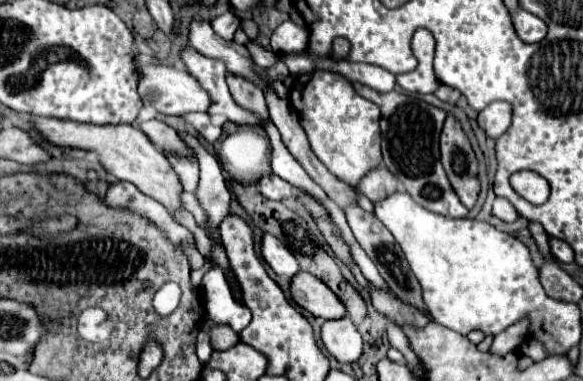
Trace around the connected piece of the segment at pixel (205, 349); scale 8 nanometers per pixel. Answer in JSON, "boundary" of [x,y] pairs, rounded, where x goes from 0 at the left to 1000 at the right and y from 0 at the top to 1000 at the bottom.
{"boundary":[[[345,871],[345,877],[341,877],[341,898],[338,898],[338,934],[341,934],[345,955],[357,950],[365,924],[362,903],[358,903],[358,898],[352,898],[352,892],[348,892],[348,882],[352,882],[352,871]]]}

